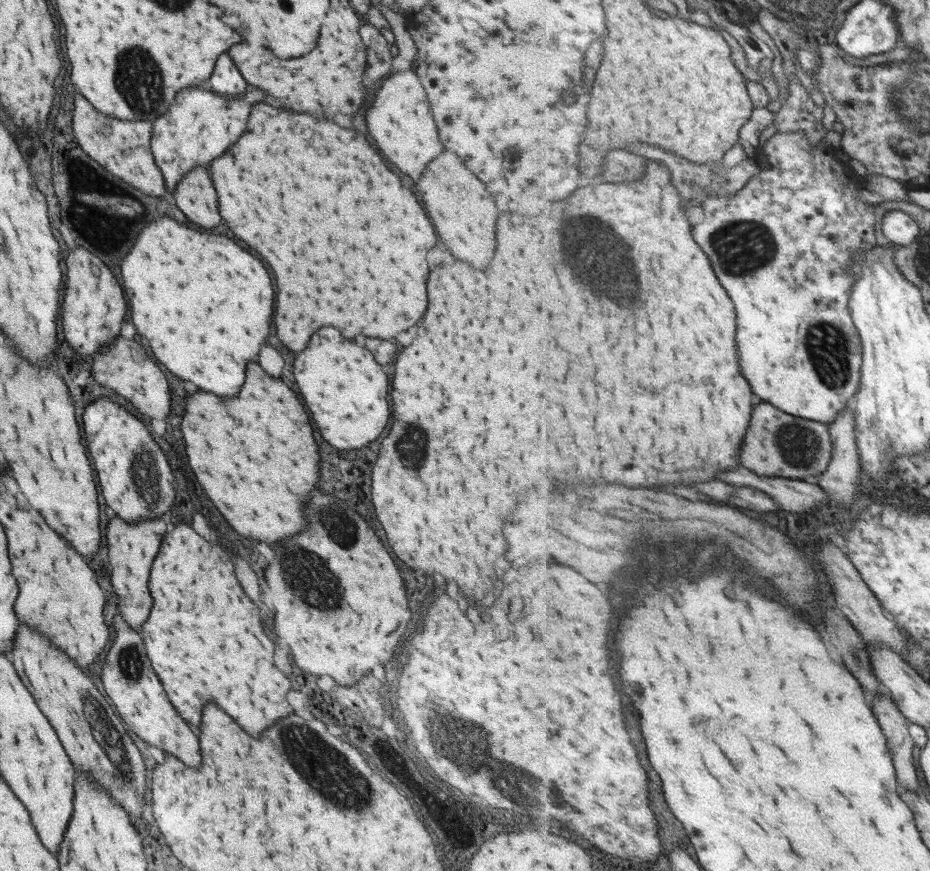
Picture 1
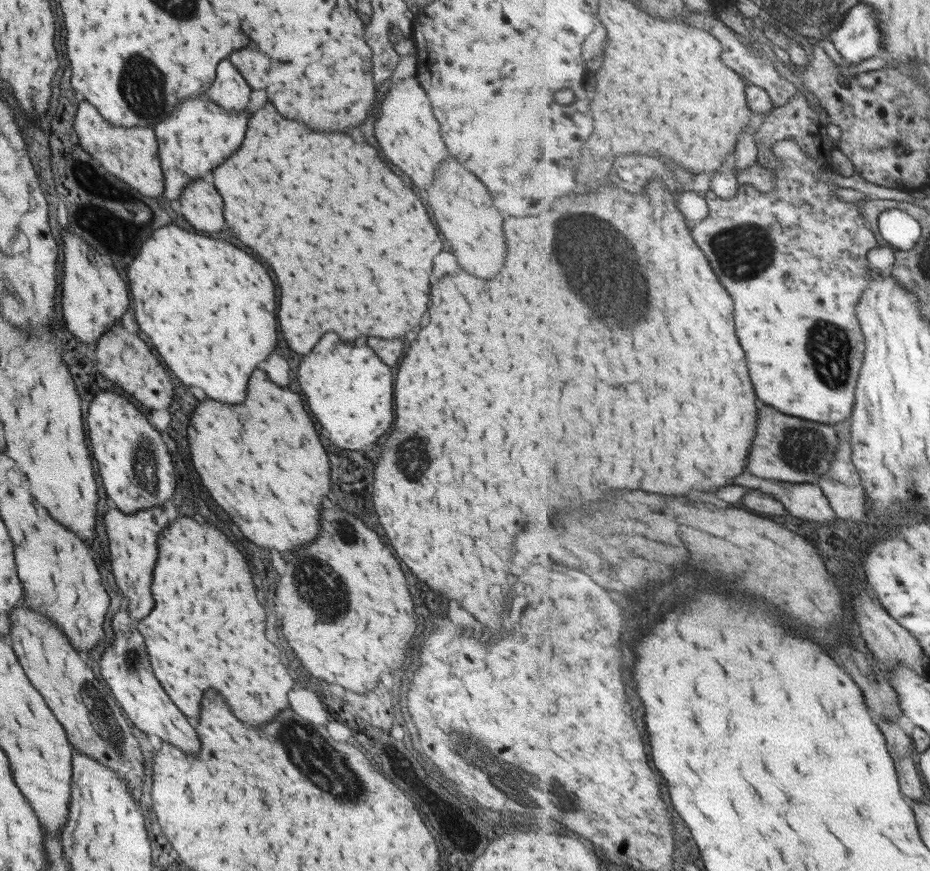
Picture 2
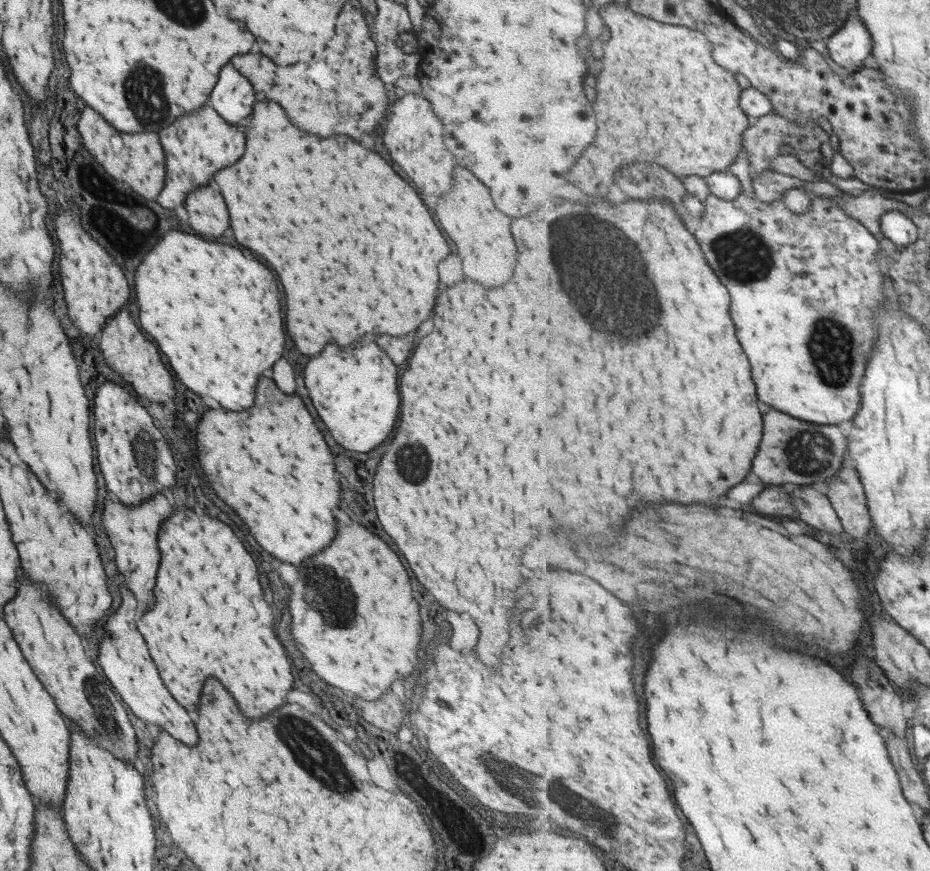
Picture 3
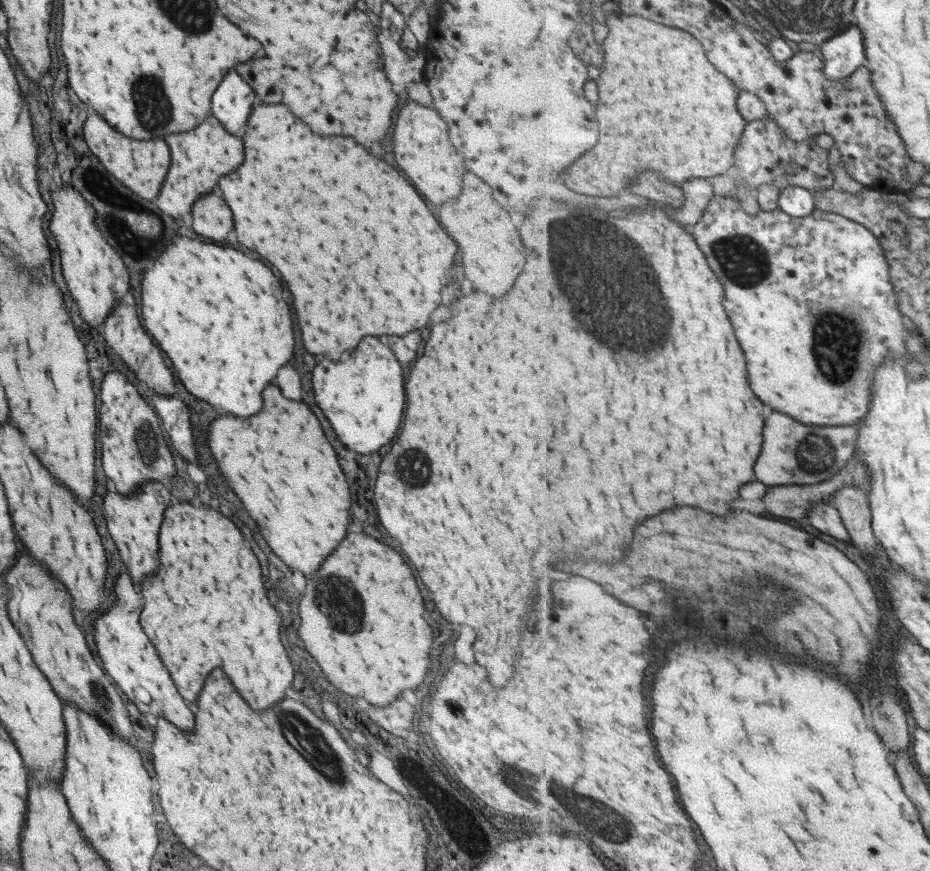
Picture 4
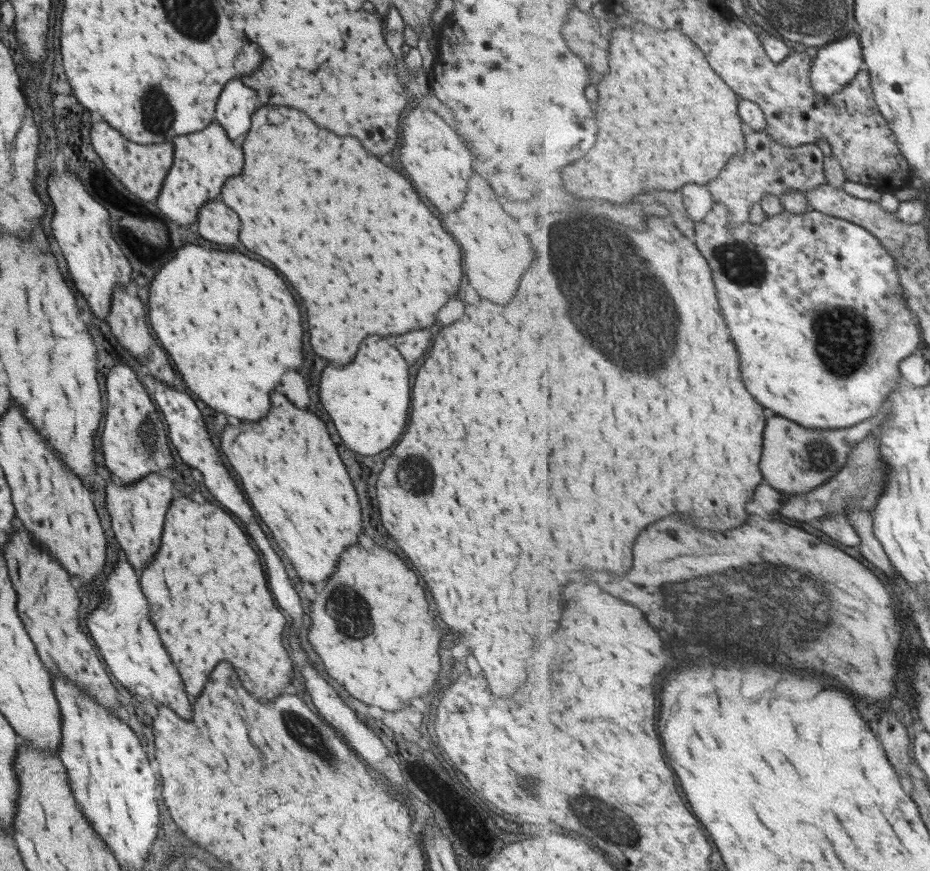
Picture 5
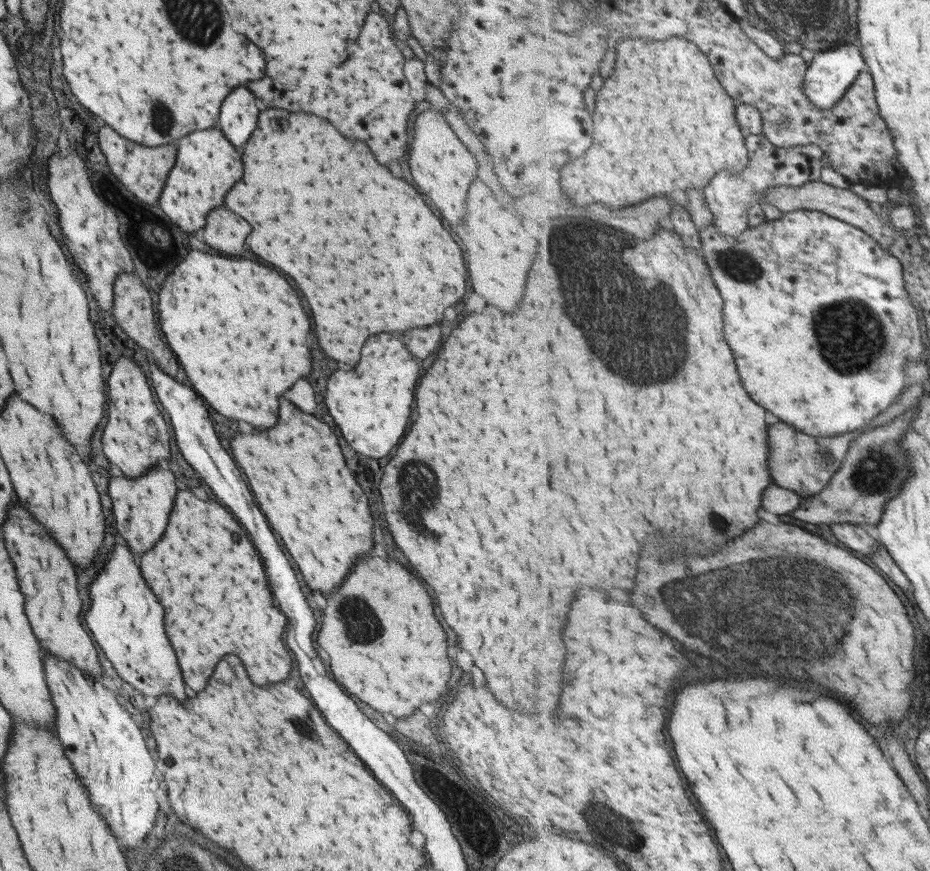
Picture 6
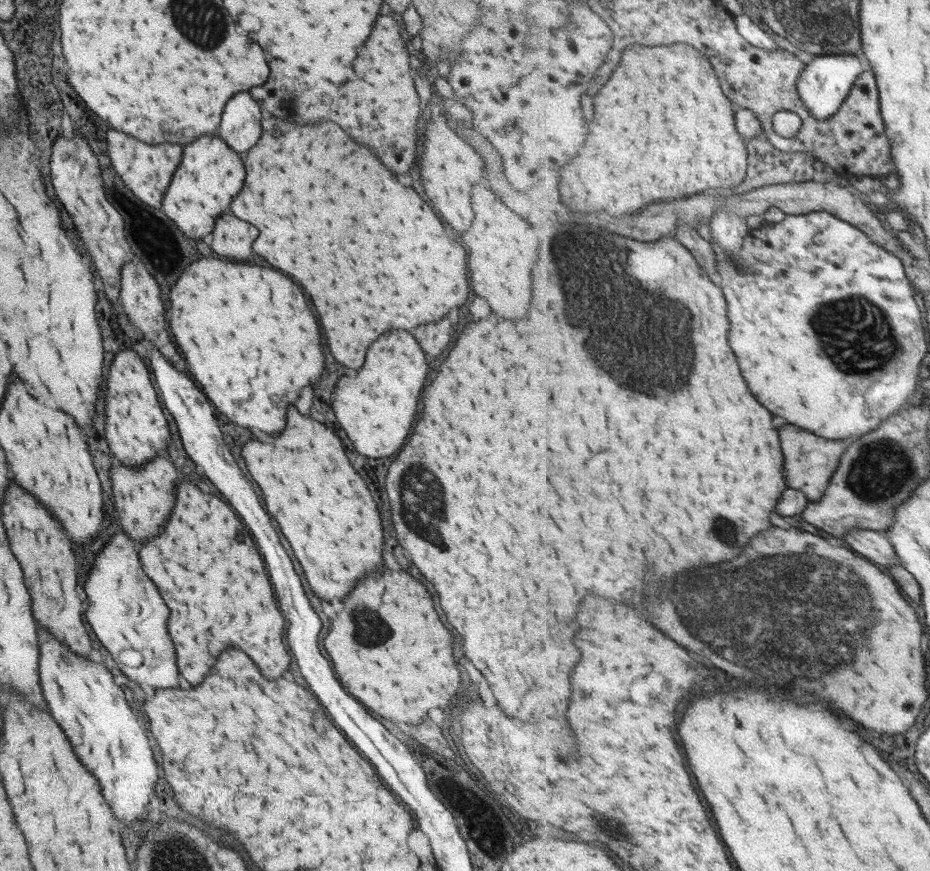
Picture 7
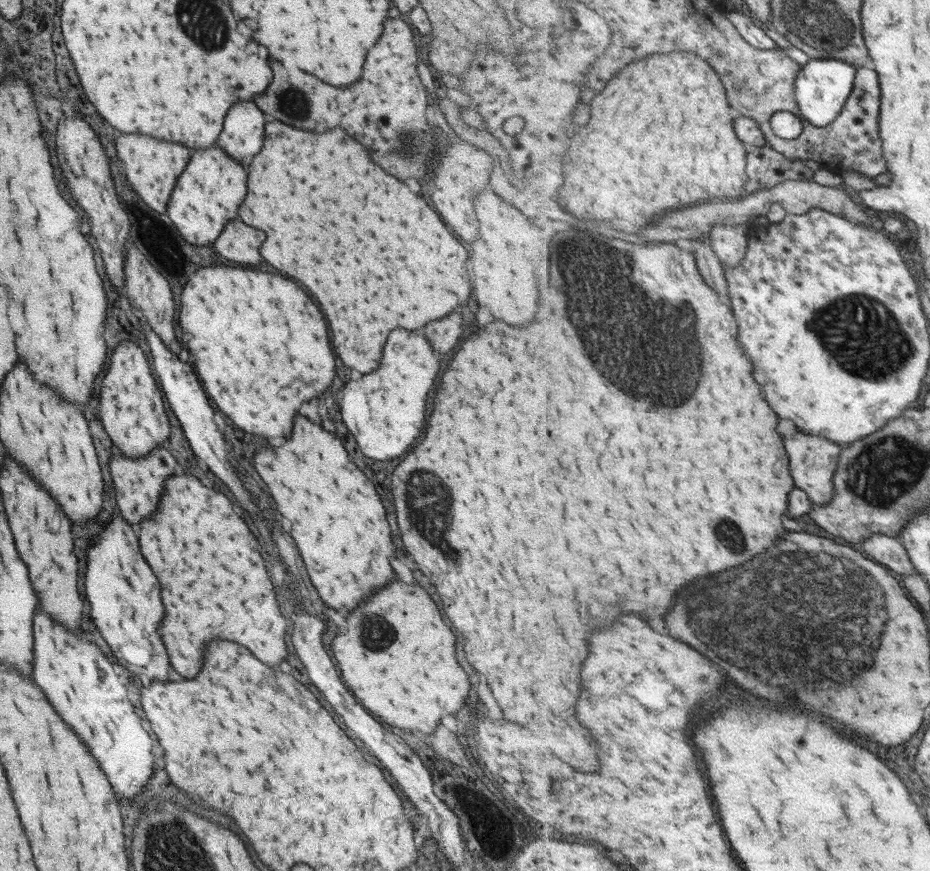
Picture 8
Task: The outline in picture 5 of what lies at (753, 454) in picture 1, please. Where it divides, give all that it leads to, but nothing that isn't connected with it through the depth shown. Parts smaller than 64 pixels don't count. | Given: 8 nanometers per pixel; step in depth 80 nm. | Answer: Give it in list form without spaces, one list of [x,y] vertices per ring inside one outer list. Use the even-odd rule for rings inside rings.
[[[885,407],[879,414],[856,427],[827,431],[805,428],[781,416],[769,418],[765,430],[765,460],[761,462],[761,468],[765,468],[765,480],[783,493],[811,492],[828,483],[846,465],[853,447],[880,427],[889,411]]]

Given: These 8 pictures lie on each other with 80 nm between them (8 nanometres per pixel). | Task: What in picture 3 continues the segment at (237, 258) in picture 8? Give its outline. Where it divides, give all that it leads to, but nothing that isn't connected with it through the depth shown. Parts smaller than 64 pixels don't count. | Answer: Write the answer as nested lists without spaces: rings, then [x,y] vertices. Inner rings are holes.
[[[207,184],[189,192],[185,198],[185,210],[189,226],[201,234],[221,236],[221,232],[229,226],[221,194]]]

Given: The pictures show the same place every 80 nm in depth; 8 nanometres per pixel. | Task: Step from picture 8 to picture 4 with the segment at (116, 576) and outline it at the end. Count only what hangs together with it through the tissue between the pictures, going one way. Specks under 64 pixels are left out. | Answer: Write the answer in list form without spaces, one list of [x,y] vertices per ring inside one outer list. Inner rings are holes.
[[[126,572],[117,577],[113,592],[115,605],[107,611],[98,613],[99,616],[95,619],[94,625],[93,638],[96,644],[95,650],[101,660],[101,668],[142,714],[145,714],[146,710],[152,710],[156,717],[163,717],[174,726],[179,726],[179,730],[189,734],[193,726],[193,714],[187,710],[181,696],[173,690],[173,684],[165,668],[155,656],[153,645],[143,634],[141,625],[137,622],[143,604],[141,604],[141,598],[135,594],[135,586]]]

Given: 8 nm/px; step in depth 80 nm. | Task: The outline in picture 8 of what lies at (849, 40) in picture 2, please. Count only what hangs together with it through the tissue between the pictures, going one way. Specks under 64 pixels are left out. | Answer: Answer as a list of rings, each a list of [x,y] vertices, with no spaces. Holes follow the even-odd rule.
[[[811,59],[805,63],[796,81],[797,106],[811,124],[826,127],[844,111],[845,103],[855,87],[858,68],[841,60]]]

